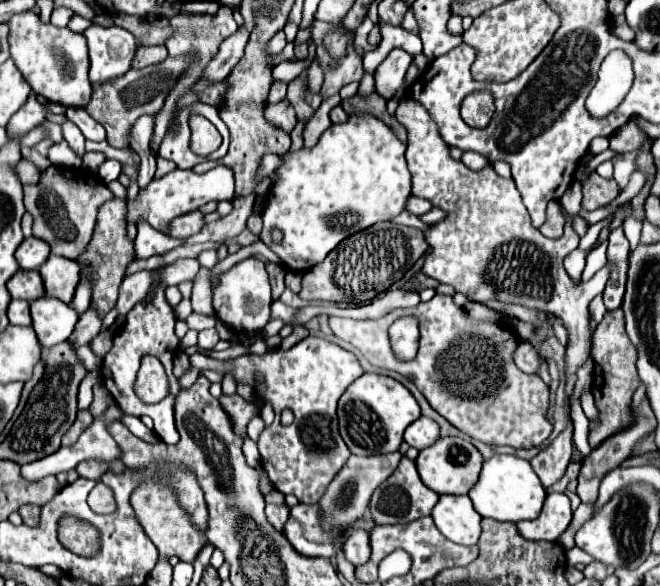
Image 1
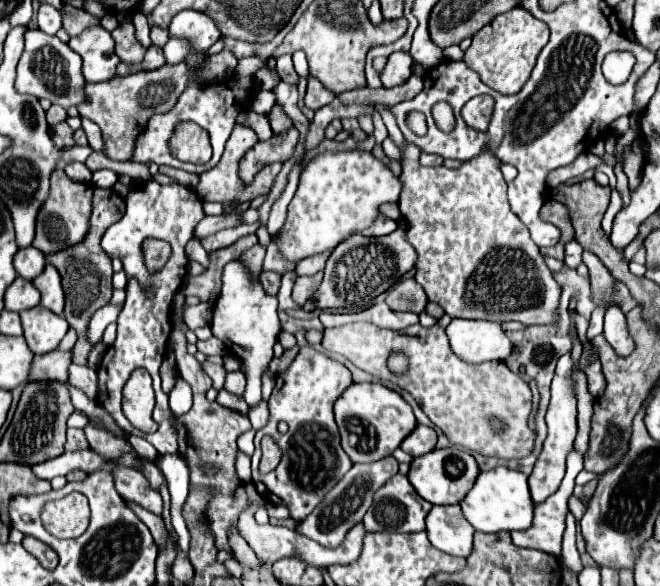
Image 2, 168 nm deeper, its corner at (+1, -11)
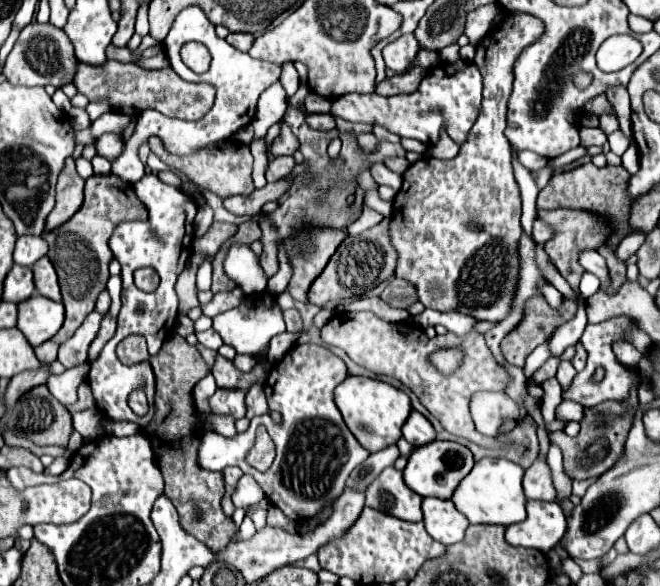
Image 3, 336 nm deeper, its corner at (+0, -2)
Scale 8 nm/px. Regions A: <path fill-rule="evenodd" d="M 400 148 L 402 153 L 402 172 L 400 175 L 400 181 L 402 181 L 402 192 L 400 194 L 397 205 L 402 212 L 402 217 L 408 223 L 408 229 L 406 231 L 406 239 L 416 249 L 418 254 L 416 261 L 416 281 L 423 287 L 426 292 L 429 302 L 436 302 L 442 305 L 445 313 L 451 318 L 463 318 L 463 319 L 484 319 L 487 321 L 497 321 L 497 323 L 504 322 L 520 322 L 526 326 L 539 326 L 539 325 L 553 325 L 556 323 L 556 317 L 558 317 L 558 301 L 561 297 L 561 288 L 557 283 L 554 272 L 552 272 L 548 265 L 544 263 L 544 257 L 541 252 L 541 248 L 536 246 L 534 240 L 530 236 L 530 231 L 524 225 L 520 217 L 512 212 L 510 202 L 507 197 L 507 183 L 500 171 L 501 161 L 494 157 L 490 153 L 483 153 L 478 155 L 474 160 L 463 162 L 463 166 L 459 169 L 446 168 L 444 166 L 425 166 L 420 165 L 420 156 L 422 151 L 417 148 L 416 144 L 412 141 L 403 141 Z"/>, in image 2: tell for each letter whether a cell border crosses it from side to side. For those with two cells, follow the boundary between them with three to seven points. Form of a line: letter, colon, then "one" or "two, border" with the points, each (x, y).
A: one

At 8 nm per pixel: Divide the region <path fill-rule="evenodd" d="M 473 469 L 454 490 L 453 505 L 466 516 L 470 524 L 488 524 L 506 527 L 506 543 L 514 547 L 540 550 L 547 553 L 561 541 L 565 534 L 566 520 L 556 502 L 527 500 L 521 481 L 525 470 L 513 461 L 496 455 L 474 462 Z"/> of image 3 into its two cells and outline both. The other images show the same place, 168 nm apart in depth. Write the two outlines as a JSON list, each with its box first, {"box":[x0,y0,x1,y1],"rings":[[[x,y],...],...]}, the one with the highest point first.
[{"box":[453,455,527,527],"rings":[[[496,455],[492,458],[481,458],[474,462],[473,469],[454,490],[453,505],[466,516],[470,524],[488,524],[509,527],[522,522],[526,517],[527,498],[523,492],[521,481],[525,470],[513,461]]]},{"box":[505,500,565,553],"rings":[[[527,500],[525,519],[506,527],[505,541],[514,547],[547,553],[563,538],[565,517],[556,501]]]}]

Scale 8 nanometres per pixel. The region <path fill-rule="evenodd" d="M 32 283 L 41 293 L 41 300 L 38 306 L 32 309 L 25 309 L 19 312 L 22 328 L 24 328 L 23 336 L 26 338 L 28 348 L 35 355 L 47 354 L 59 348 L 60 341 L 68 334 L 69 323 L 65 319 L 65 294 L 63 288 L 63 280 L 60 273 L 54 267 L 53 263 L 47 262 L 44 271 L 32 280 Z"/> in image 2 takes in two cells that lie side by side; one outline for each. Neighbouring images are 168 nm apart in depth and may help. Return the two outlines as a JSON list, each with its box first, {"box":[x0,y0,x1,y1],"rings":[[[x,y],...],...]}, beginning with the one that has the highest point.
[{"box":[32,262,65,317],"rings":[[[47,262],[44,271],[32,280],[32,283],[41,293],[40,305],[56,315],[65,317],[65,294],[63,280],[53,263]]]},{"box":[19,304,69,355],"rings":[[[40,304],[32,309],[25,309],[19,314],[26,344],[35,355],[55,351],[59,348],[60,341],[68,334],[69,323],[65,317],[56,315]]]}]

